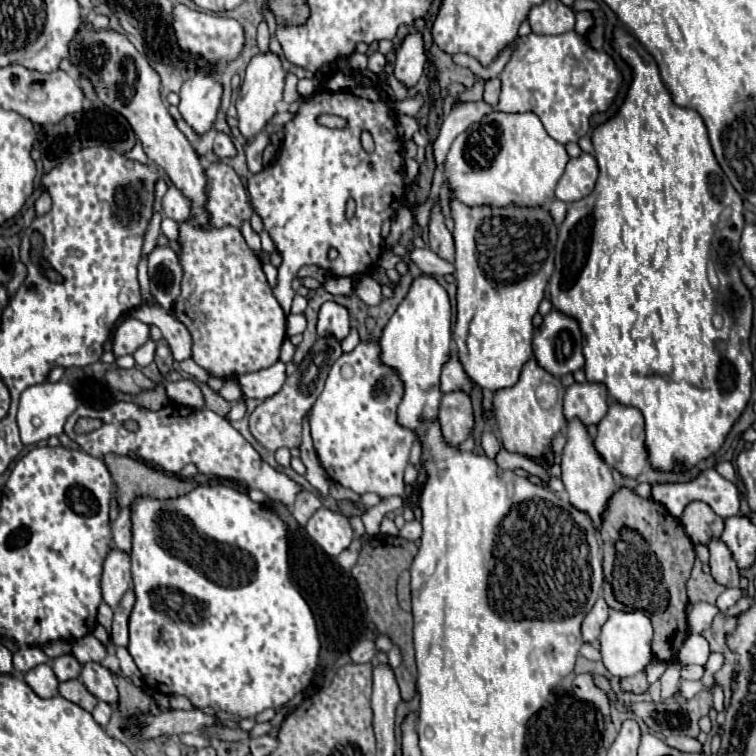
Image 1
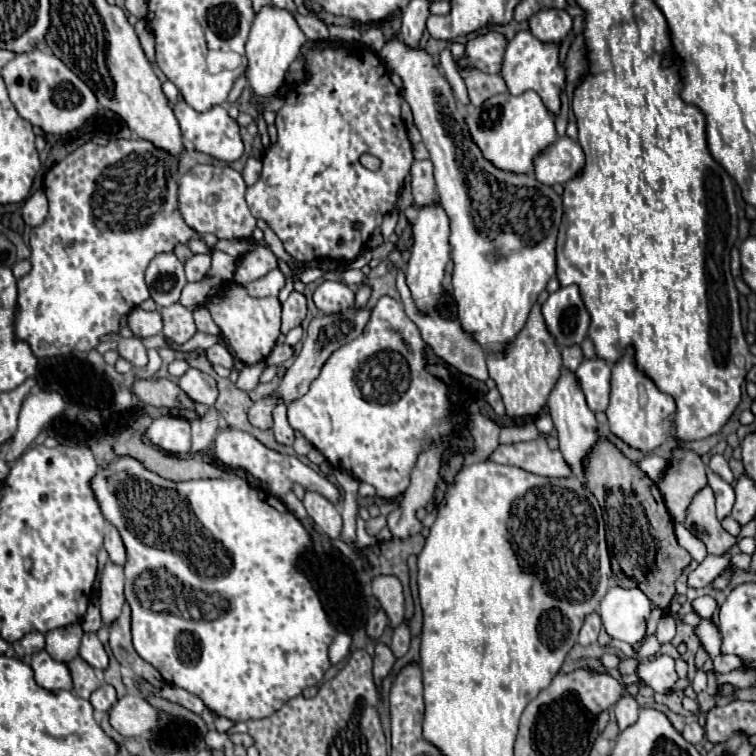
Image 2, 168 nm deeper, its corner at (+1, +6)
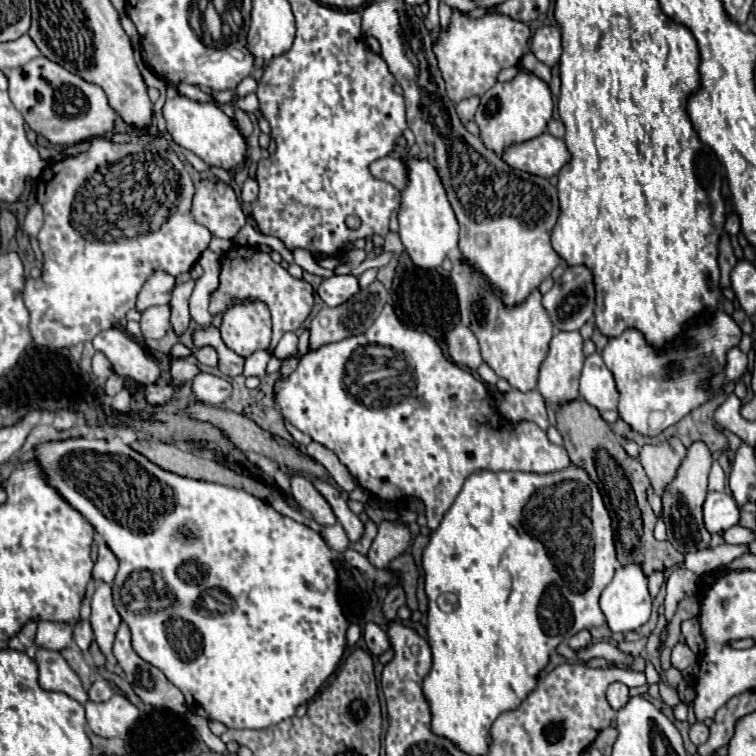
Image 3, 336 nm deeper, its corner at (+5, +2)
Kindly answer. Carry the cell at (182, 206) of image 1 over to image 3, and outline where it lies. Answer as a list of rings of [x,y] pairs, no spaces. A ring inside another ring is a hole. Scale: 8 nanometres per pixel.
[[[219,178],[195,182],[191,214],[197,224],[223,240],[233,240],[247,222],[235,190]]]

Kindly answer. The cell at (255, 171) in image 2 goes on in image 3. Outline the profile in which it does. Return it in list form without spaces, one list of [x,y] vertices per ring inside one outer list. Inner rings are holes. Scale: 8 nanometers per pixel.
[[[247,178],[243,188],[241,188],[241,198],[243,202],[251,204],[255,198],[257,198],[257,180],[255,178]]]

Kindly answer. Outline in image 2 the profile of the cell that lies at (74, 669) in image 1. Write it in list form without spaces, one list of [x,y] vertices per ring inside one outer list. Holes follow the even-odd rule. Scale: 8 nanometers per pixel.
[[[81,624],[51,630],[49,634],[45,634],[45,650],[59,662],[71,662],[79,654],[81,636],[83,636]]]

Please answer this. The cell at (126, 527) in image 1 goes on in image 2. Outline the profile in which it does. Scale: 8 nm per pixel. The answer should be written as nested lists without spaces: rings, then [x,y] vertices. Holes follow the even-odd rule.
[[[107,526],[107,532],[105,532],[105,550],[109,554],[109,560],[117,566],[123,566],[125,564],[125,546],[123,546],[123,540],[117,532],[115,526]]]

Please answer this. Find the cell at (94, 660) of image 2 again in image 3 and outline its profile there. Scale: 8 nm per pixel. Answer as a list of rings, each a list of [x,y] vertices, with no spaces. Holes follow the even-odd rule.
[[[81,620],[75,624],[75,632],[73,632],[73,640],[79,646],[81,652],[89,652],[89,646],[93,642],[93,630],[91,624],[87,620]]]

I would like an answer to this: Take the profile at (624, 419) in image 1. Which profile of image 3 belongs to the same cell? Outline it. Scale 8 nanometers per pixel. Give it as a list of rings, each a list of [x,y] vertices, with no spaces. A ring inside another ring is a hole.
[[[717,312],[713,318],[699,318],[697,324],[693,328],[689,328],[685,332],[685,342],[675,342],[669,344],[663,354],[657,354],[643,338],[643,334],[639,330],[625,330],[621,336],[611,338],[603,350],[603,360],[607,364],[607,368],[611,370],[615,384],[617,384],[617,392],[619,392],[619,418],[623,422],[627,422],[637,434],[641,436],[657,436],[663,430],[667,430],[669,426],[677,424],[683,416],[687,416],[691,410],[699,408],[711,394],[699,388],[699,382],[705,378],[711,378],[713,388],[721,390],[723,384],[723,366],[725,366],[725,350],[739,346],[741,340],[741,328],[735,324],[733,318],[729,318],[725,312]]]

